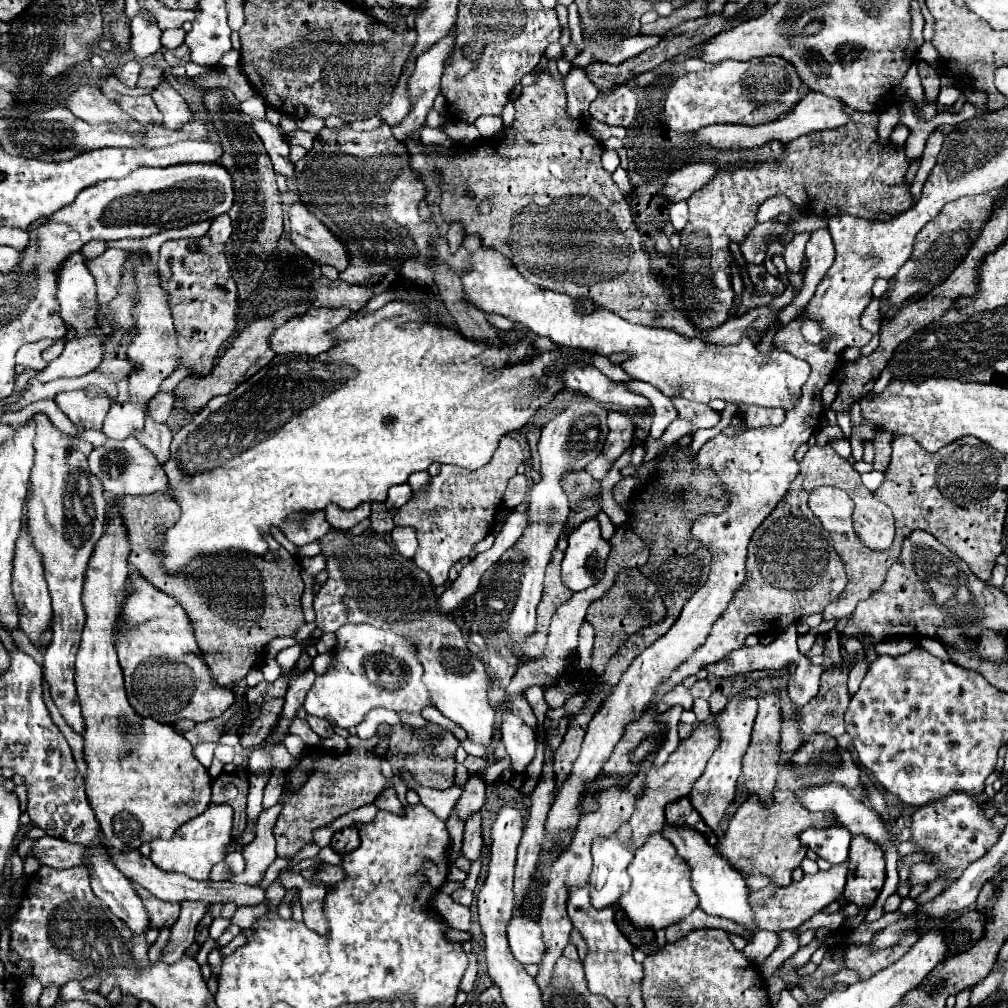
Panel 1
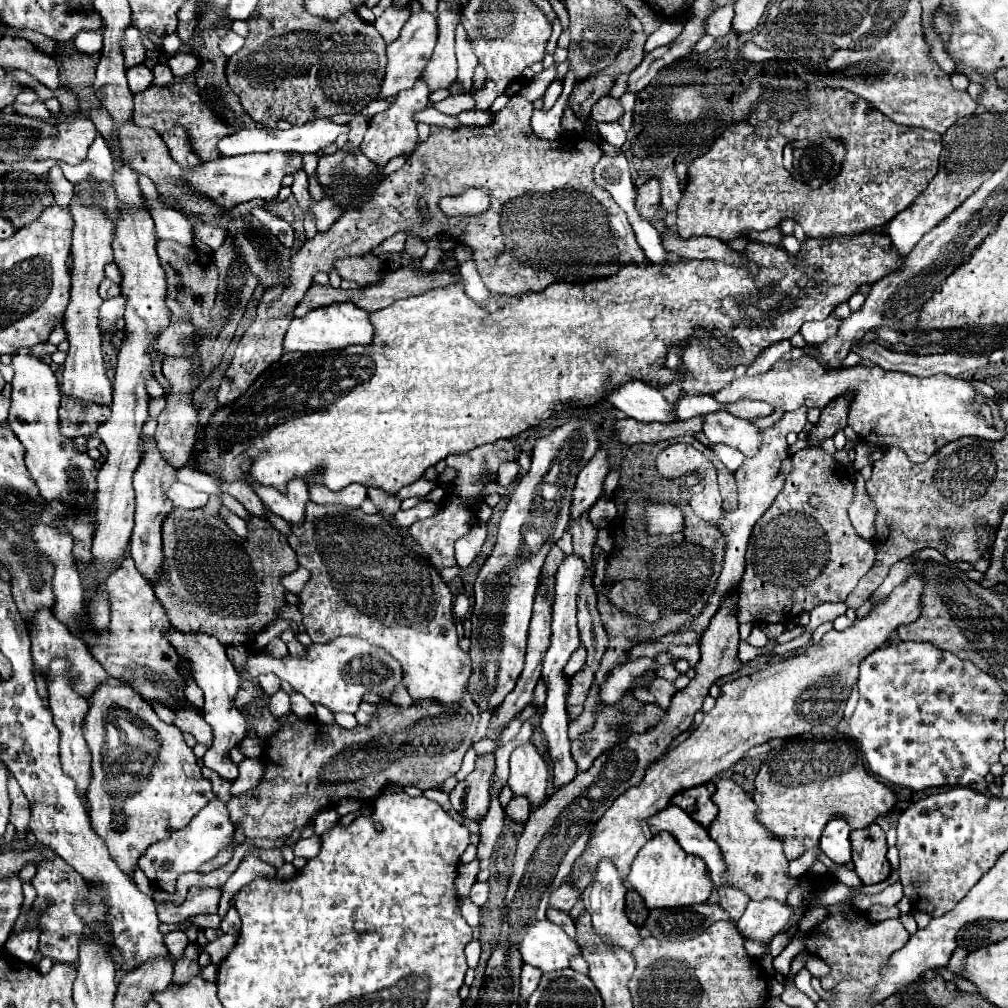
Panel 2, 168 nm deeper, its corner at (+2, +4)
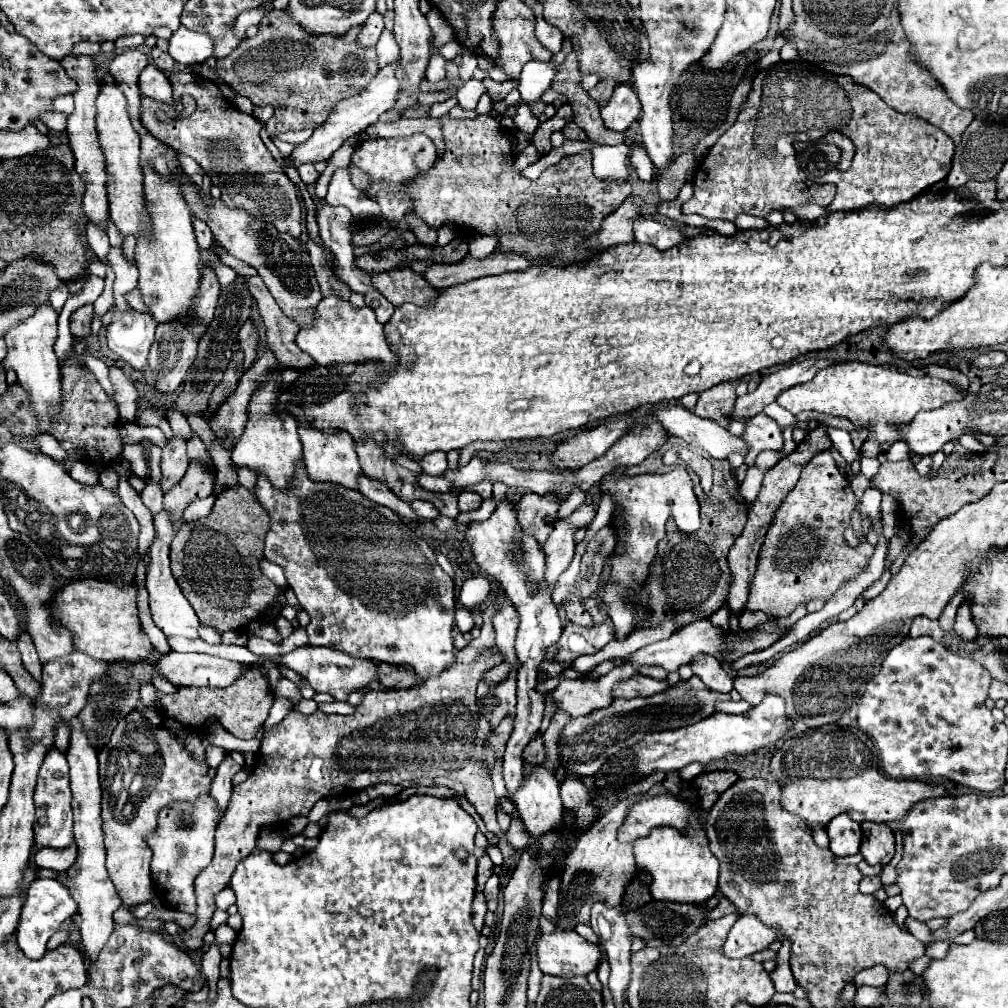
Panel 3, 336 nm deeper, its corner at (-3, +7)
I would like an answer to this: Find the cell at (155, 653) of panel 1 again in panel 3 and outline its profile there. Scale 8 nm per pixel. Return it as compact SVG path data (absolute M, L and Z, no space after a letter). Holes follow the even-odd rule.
M84 579L74 581L58 591L56 595L56 617L68 625L70 633L74 635L74 645L106 663L114 661L136 661L136 659L150 659L154 653L154 645L150 643L148 635L142 629L138 607L136 607L138 587L136 583L116 585L116 581L98 581L98 579Z

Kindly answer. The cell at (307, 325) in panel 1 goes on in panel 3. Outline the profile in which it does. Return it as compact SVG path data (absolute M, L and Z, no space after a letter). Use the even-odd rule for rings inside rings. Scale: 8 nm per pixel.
M324 297L314 307L314 319L310 325L302 325L296 335L296 345L306 351L316 363L358 363L358 361L382 361L384 367L396 363L396 355L388 349L382 325L376 321L372 309L354 307L350 301L340 297Z

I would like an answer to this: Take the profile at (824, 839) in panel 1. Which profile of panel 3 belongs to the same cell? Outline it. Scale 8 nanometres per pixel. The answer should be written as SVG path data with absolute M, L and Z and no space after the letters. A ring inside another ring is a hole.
M848 815L834 817L828 823L826 833L830 837L830 851L834 855L844 857L844 855L856 855L858 853L862 829L860 829L860 823L852 821Z

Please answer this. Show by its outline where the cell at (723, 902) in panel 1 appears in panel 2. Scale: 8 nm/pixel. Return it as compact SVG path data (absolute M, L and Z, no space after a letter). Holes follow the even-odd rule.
M669 804L663 812L657 812L651 820L647 820L647 824L651 830L671 832L687 854L695 854L705 860L709 878L715 884L715 888L725 886L725 864L721 858L721 850L711 840L705 826L691 820L687 812L673 804Z

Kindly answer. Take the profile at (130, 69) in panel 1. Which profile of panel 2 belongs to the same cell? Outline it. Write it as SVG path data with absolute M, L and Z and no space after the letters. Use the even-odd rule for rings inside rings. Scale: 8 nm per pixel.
M139 64L139 66L133 66L127 70L127 82L129 82L131 92L137 94L137 92L147 90L153 84L153 74L145 64Z

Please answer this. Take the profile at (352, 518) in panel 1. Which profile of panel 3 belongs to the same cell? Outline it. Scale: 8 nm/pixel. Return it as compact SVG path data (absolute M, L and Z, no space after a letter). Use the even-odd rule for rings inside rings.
M298 429L300 441L304 445L304 461L308 477L316 483L336 483L346 489L358 489L358 479L362 475L358 455L354 451L352 437L348 433L340 433L340 437L324 437L324 433L316 433L316 429Z

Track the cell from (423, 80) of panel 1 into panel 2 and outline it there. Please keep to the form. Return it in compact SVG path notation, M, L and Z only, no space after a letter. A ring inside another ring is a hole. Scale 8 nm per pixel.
M419 78L415 82L415 86L411 90L403 90L395 96L395 102L389 110L385 110L383 114L377 114L375 118L369 120L369 128L365 132L365 138L361 142L361 152L379 168L385 166L389 160L403 156L403 154L411 154L419 142L417 138L417 128L413 122L413 114L423 110L429 104L429 88L427 84Z

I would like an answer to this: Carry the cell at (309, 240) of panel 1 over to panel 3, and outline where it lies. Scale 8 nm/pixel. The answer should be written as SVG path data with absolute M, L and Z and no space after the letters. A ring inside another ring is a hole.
M400 269L388 273L372 271L370 281L394 307L402 303L424 305L424 301L430 301L438 293L436 289L430 289L424 277L412 269Z

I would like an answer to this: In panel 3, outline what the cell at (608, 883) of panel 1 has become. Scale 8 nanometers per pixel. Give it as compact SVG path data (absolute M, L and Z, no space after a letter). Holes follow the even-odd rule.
M604 901L592 905L590 925L600 939L600 945L610 963L610 989L616 1005L622 1005L630 983L630 945L632 933L618 907L608 907Z

